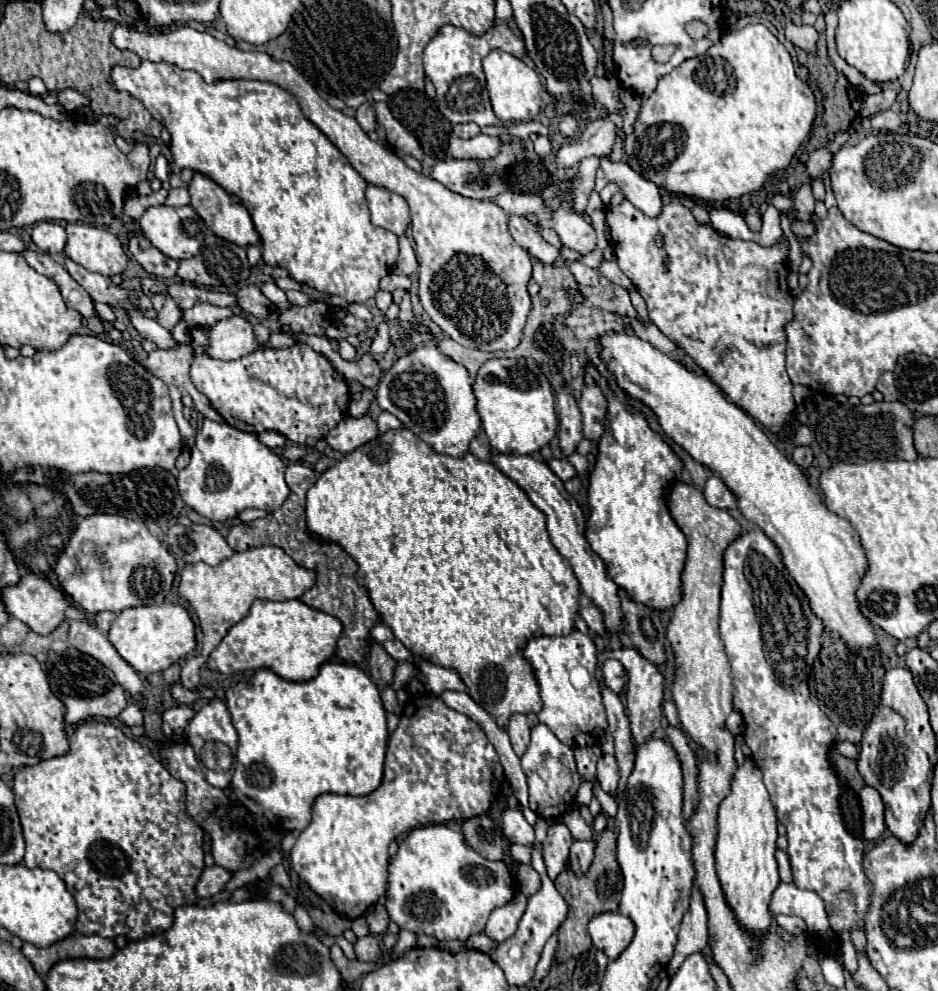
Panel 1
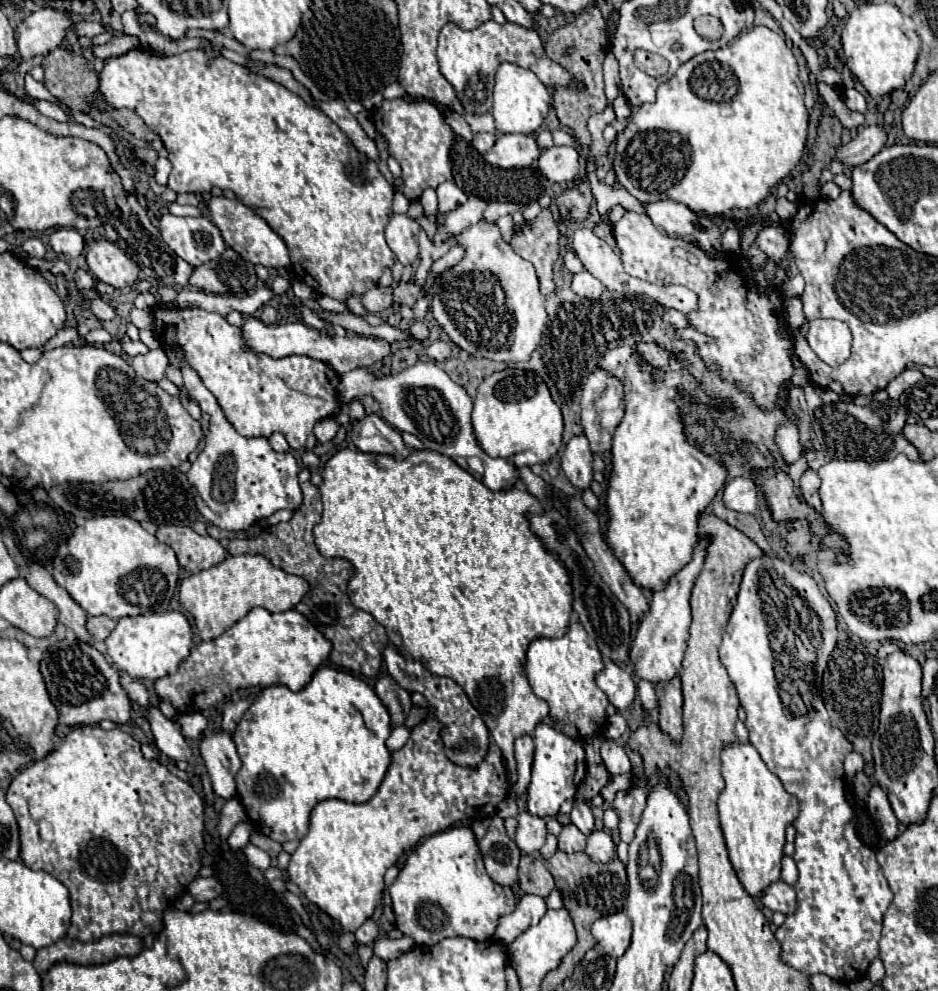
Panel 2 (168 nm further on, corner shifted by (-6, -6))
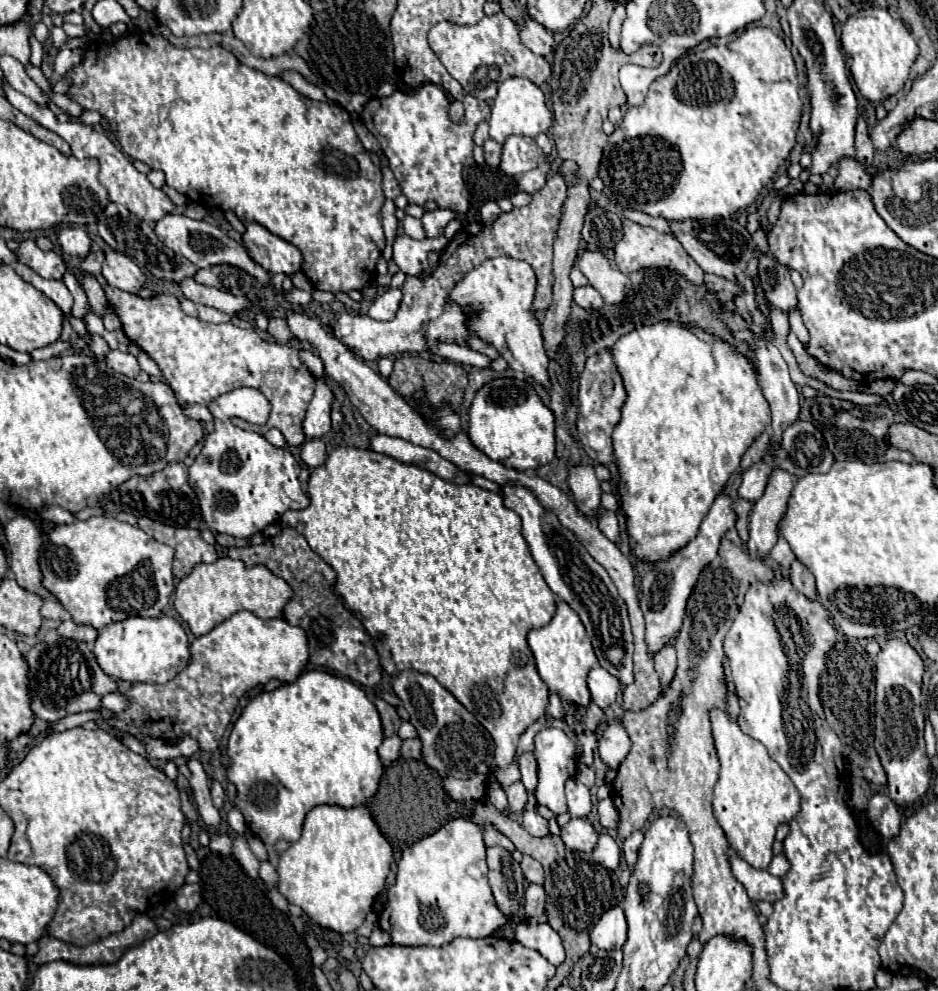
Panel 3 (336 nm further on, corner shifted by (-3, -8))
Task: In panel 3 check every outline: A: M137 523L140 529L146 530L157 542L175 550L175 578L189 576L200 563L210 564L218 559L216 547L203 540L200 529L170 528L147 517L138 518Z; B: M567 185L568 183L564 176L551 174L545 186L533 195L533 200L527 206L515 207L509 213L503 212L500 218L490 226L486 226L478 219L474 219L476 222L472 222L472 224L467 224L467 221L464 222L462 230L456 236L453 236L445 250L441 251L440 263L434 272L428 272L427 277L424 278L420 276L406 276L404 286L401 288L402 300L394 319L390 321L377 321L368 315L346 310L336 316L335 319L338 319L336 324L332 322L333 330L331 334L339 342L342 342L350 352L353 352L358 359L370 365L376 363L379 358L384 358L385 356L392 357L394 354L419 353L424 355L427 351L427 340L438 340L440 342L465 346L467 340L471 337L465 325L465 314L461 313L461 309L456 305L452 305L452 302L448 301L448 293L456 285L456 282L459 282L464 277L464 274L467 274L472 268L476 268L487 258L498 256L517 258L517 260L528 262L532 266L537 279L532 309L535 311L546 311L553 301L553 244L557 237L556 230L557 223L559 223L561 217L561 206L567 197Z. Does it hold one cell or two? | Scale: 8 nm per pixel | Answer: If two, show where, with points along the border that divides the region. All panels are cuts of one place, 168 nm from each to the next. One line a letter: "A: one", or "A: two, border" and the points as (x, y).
A: one
B: one

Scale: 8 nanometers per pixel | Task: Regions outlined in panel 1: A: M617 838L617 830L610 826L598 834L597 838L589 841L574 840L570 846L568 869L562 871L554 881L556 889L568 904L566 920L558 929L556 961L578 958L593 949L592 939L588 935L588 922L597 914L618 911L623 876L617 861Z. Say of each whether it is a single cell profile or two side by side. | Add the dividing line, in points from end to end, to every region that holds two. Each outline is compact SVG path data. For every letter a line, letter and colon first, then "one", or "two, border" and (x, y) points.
A: two, border (595, 839), (592, 861), (586, 872), (577, 876), (568, 869)

